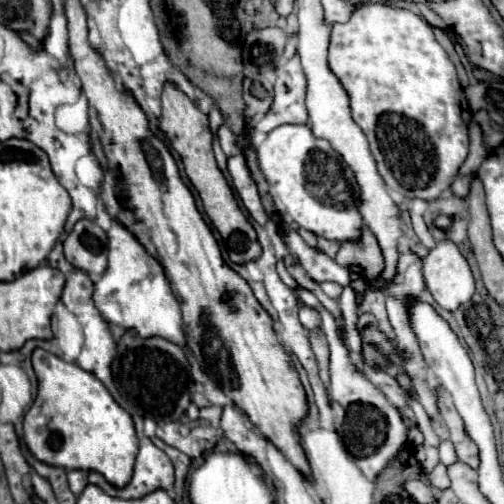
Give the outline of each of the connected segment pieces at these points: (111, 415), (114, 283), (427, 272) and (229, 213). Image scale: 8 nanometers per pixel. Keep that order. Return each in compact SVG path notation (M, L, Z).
M35 349L31 361L39 379L39 391L31 409L25 413L23 419L23 439L27 447L33 451L33 455L39 461L47 465L65 467L65 469L93 469L105 475L105 479L111 485L125 487L131 481L135 455L139 451L131 415L117 405L117 401L111 397L107 387L95 375L83 371L77 363L67 363L45 349Z
M117 221L107 231L109 237L109 265L103 277L95 283L93 303L99 315L113 325L123 329L133 329L143 337L159 335L179 347L185 347L183 335L183 321L181 321L181 307L175 299L165 275L163 267L143 249L143 245Z
M439 241L423 259L425 287L447 311L455 311L475 293L475 279L453 241Z
M165 83L163 93L161 93L161 105L163 105L163 113L161 113L159 127L161 131L167 133L173 149L181 155L185 173L191 179L191 183L195 185L195 189L199 191L205 213L209 215L215 229L221 233L225 241L229 259L235 263L247 263L247 261L257 259L261 255L261 245L257 241L253 225L247 221L247 217L239 209L231 187L227 185L223 173L217 167L217 161L213 155L213 133L209 129L207 115L201 113L199 107L175 83Z

